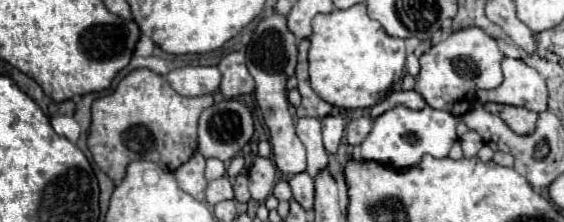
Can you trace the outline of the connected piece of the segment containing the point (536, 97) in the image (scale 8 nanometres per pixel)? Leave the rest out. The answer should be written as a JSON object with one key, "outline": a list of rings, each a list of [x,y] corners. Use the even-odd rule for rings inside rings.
{"outline":[[[506,57],[502,61],[502,71],[504,71],[504,83],[498,89],[478,93],[480,103],[492,101],[492,103],[524,107],[536,113],[546,111],[548,89],[544,77],[536,69],[528,67],[524,61]]]}

